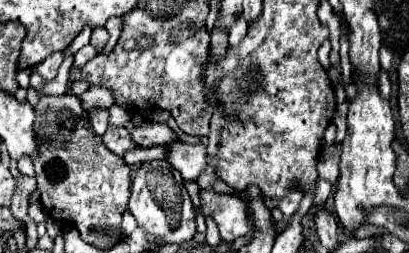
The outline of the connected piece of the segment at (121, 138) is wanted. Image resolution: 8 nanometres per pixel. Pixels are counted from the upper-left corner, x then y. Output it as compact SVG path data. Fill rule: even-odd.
M110 126L110 128L106 130L106 134L102 136L102 142L104 142L104 146L106 146L108 150L112 150L112 152L118 154L118 156L122 156L126 150L136 148L136 144L134 144L132 138L130 138L130 132L124 130L124 128L114 128L114 126Z

